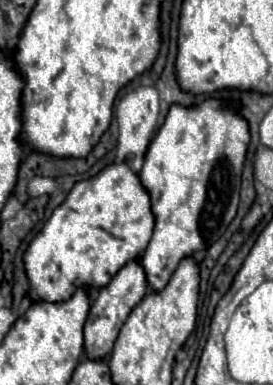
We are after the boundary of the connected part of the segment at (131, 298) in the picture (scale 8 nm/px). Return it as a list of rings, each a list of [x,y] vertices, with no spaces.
[[[129,260],[115,276],[113,280],[105,286],[99,288],[93,296],[93,304],[89,310],[89,318],[85,322],[85,354],[93,360],[107,356],[113,350],[113,344],[119,336],[121,326],[125,324],[129,312],[133,306],[145,296],[147,284],[145,284],[145,272],[141,272],[141,264],[137,260]]]

